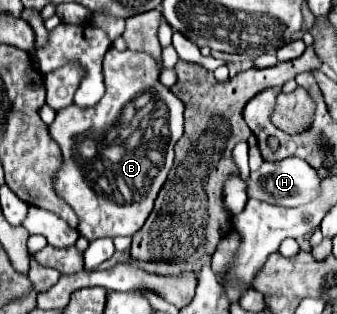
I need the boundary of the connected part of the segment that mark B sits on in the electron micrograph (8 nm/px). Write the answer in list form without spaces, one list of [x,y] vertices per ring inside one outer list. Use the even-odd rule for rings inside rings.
[[[110,47],[104,55],[106,95],[94,107],[80,109],[72,105],[58,111],[56,119],[48,127],[50,137],[62,151],[62,165],[54,175],[54,191],[74,209],[78,215],[76,229],[88,241],[134,235],[148,219],[154,199],[172,167],[174,145],[182,135],[184,107],[182,101],[158,81],[158,67],[158,61],[144,51],[118,51]]]

